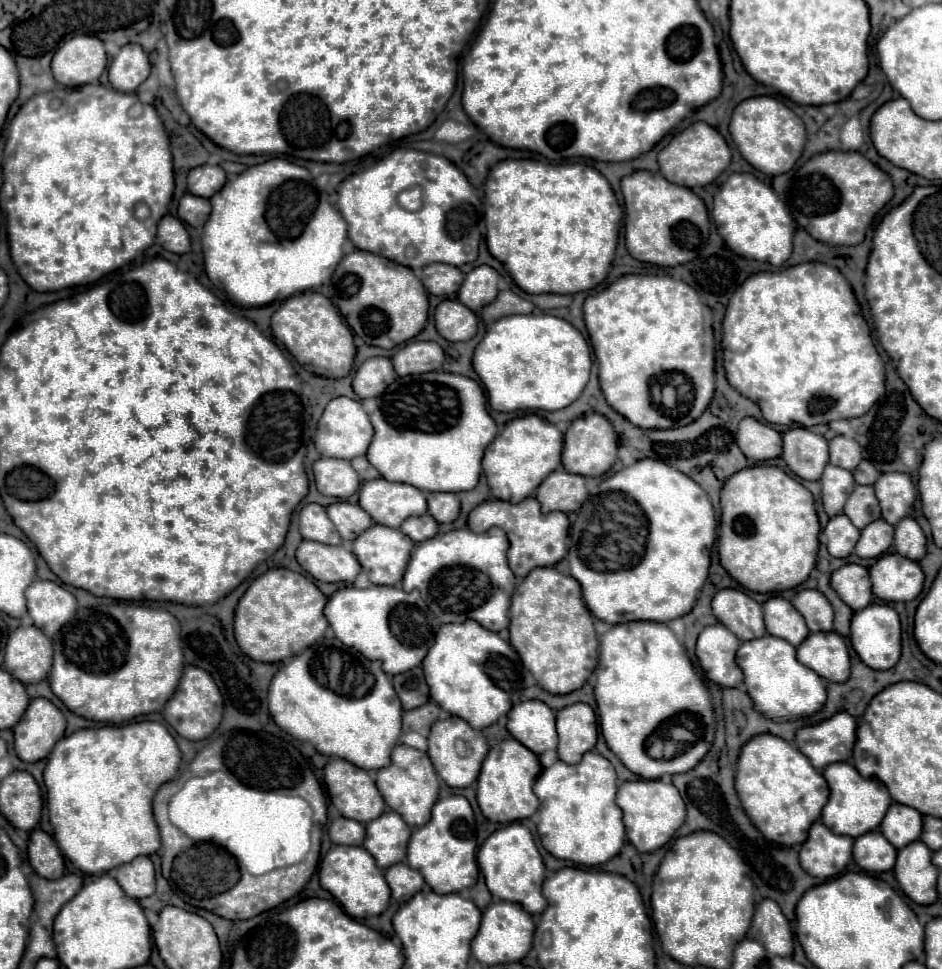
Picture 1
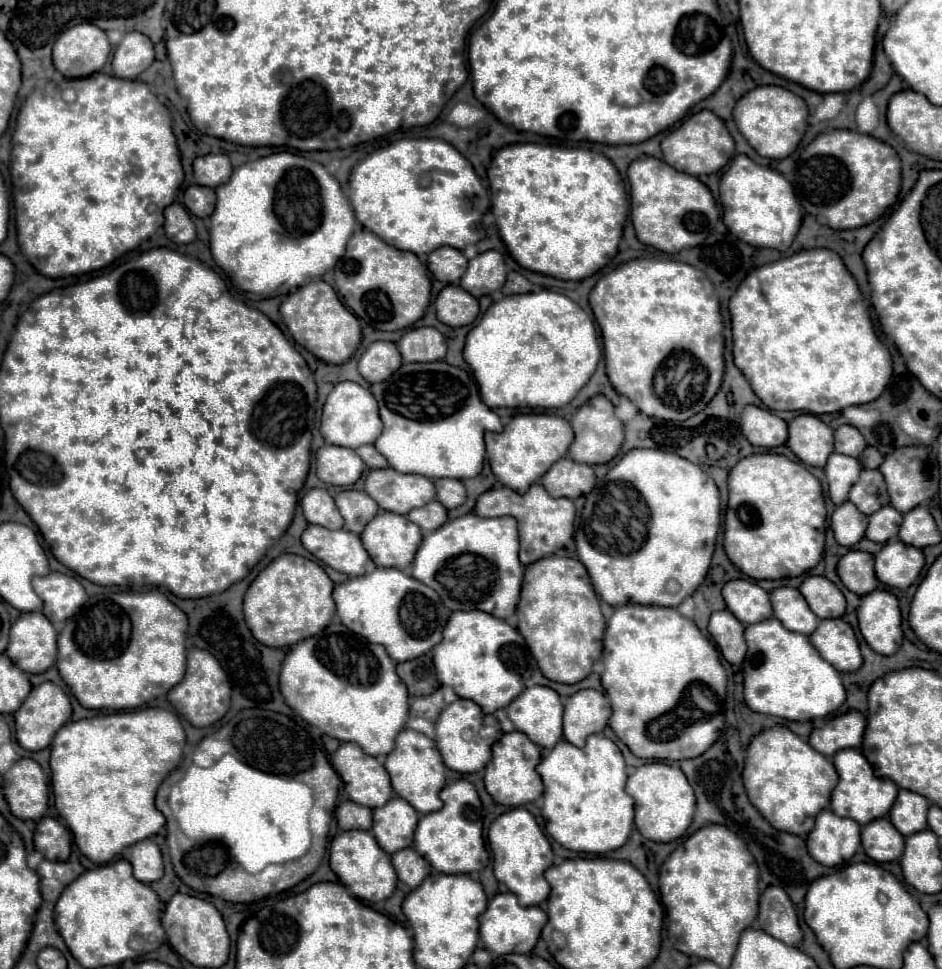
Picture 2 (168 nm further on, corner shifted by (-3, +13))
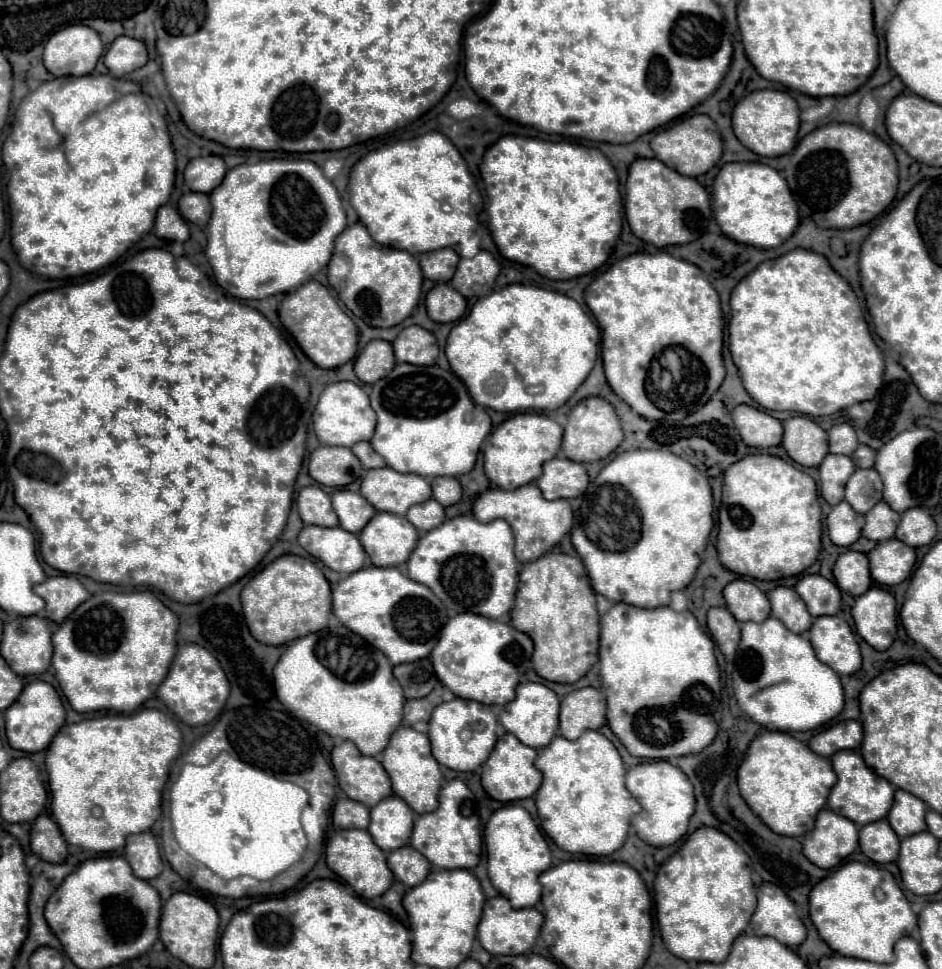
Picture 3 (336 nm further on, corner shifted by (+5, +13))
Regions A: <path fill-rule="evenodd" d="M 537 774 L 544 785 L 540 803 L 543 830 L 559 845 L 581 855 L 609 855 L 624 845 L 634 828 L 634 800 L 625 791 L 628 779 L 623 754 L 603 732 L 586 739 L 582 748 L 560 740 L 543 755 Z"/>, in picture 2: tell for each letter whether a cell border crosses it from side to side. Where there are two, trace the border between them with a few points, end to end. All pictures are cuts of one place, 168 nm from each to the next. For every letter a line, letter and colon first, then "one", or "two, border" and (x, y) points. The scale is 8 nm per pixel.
A: one

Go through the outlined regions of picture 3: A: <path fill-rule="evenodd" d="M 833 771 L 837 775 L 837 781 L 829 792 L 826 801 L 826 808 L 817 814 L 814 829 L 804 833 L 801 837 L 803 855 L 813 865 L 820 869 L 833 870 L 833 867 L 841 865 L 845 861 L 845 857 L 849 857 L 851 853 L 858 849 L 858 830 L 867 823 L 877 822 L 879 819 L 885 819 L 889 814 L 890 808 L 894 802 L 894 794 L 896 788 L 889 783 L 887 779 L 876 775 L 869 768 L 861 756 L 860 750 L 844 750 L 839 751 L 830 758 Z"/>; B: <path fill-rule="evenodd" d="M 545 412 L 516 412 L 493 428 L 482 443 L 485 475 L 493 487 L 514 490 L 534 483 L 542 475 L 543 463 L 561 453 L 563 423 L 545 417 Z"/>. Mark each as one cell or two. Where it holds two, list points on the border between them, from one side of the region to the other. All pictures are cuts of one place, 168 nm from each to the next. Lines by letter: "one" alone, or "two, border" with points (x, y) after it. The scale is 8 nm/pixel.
A: two, border (826, 808), (828, 807), (852, 820), (859, 828)
B: one

